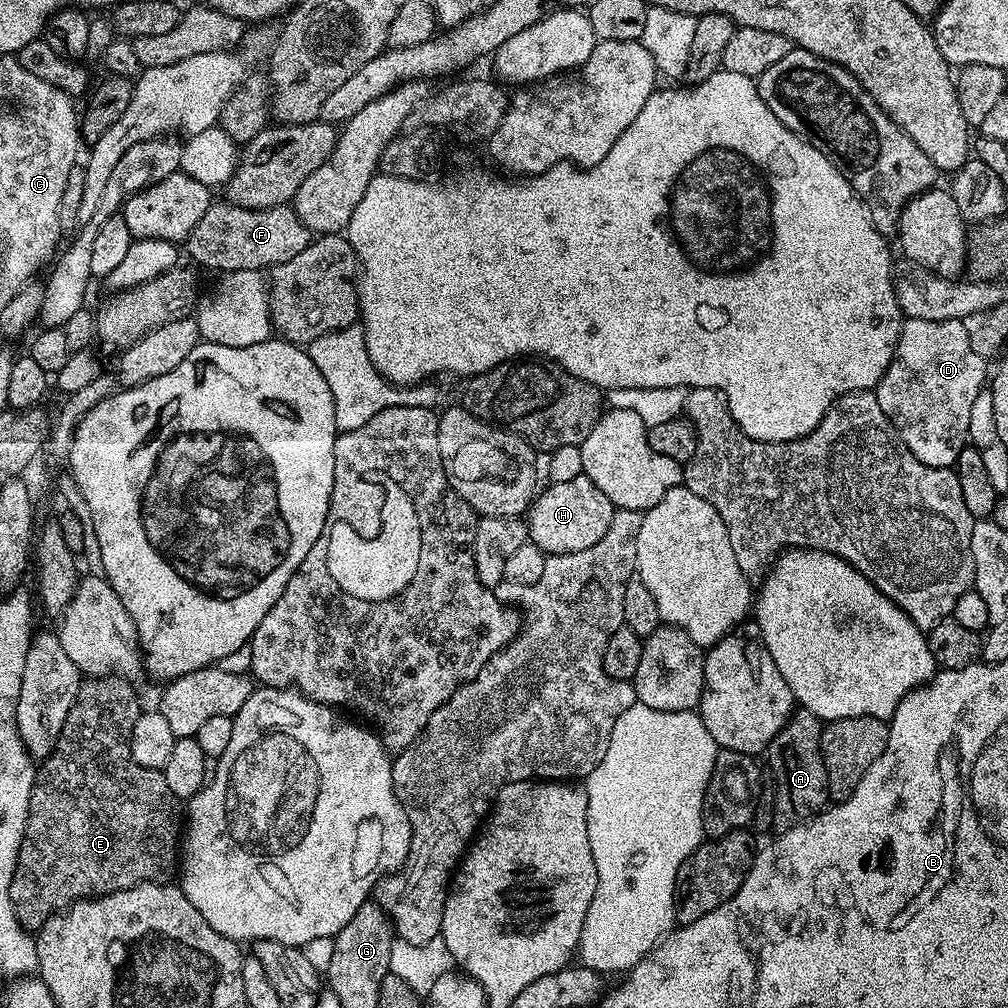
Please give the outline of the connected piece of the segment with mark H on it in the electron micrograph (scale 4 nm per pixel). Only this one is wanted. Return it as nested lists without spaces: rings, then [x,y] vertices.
[[[576,474],[569,480],[560,480],[543,492],[544,489],[533,499],[526,513],[526,523],[530,543],[541,548],[548,556],[590,550],[590,546],[594,546],[594,542],[598,542],[598,538],[610,530],[613,504],[586,475]]]

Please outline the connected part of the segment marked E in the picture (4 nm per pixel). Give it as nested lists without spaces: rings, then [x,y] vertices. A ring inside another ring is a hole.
[[[108,675],[85,679],[78,690],[78,698],[62,726],[62,734],[58,734],[56,747],[39,765],[36,781],[32,783],[26,830],[20,843],[16,869],[10,882],[10,898],[16,911],[16,917],[29,930],[38,930],[57,912],[76,903],[77,900],[105,896],[111,892],[133,888],[139,884],[166,884],[177,875],[178,853],[182,848],[182,821],[186,816],[186,808],[182,801],[176,797],[174,790],[170,790],[170,785],[166,782],[161,769],[138,766],[138,762],[134,762],[134,754],[130,754],[130,738],[134,734],[134,722],[138,722],[142,711],[140,700],[132,688],[135,687],[129,681],[121,680],[119,676]]]

